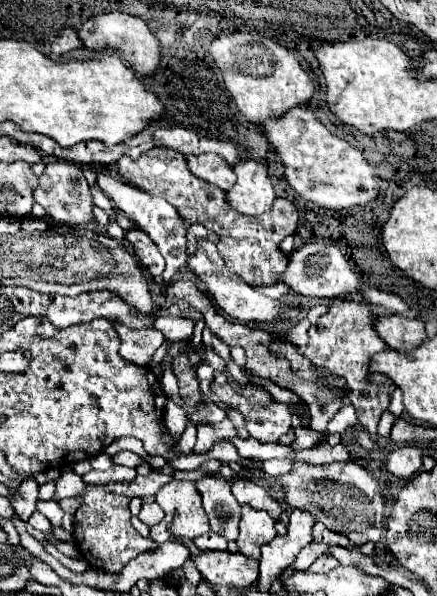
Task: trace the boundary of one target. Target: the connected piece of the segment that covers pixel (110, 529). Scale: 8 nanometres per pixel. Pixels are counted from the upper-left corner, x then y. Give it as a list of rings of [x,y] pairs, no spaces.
[[[150,473],[146,477],[136,475],[130,483],[108,483],[108,485],[88,485],[82,495],[82,507],[74,515],[74,543],[80,547],[82,557],[98,569],[106,569],[110,573],[120,573],[124,565],[134,559],[142,551],[154,549],[154,541],[142,537],[130,523],[128,503],[132,497],[154,495],[164,483],[172,481],[172,475]]]

